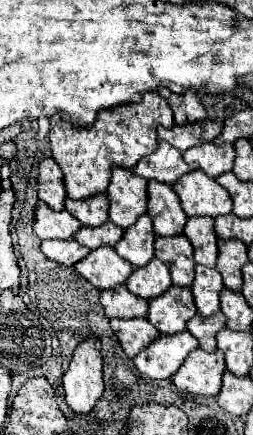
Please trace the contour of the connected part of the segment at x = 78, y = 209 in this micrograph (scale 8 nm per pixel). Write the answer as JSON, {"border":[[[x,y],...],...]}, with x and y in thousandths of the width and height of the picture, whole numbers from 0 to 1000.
{"border":[[[415,444],[352,453],[352,457],[320,457],[320,462],[289,462],[289,457],[257,457],[257,480],[312,503],[328,517],[368,517],[391,522],[399,513],[415,513],[431,503],[431,462],[415,457]]]}

